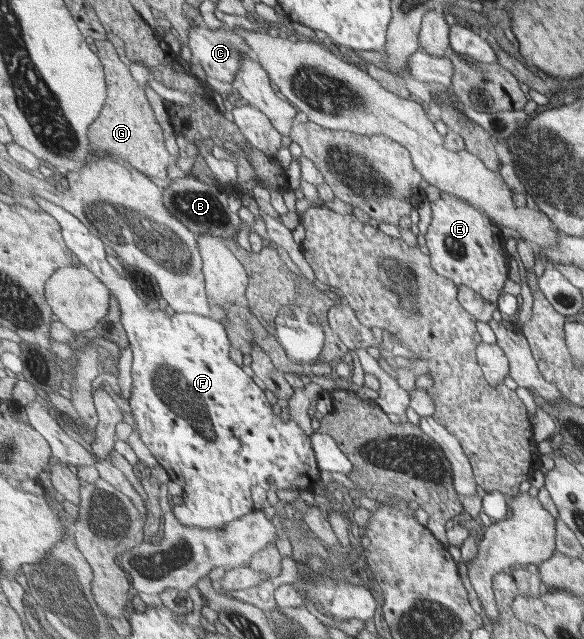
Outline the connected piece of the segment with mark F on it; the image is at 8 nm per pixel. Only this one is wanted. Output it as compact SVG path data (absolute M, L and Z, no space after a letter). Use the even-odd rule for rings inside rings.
M34 193L31 196L41 205L44 213L57 219L76 260L86 265L105 284L111 295L119 300L121 324L128 333L130 348L134 353L132 376L135 389L131 407L139 435L169 477L184 487L184 503L174 506L176 518L184 526L220 530L255 510L251 497L253 485L274 491L293 489L306 492L316 488L323 479L311 437L294 419L285 420L283 414L275 415L273 404L269 403L265 391L231 359L231 341L223 323L209 315L175 312L169 316L165 310L152 309L147 299L143 299L143 291L133 287L131 281L123 279L119 271L113 269L113 265L107 261L105 243L91 235L85 223L63 207Z

